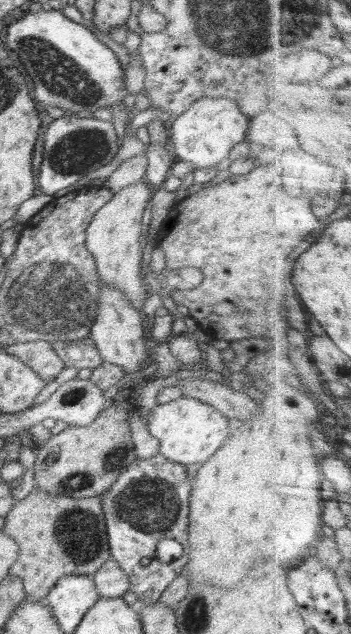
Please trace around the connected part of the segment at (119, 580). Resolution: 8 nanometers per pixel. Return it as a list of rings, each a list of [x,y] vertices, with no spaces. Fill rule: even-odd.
[[[111,557],[92,575],[92,578],[101,598],[121,598],[130,590],[126,573]]]

